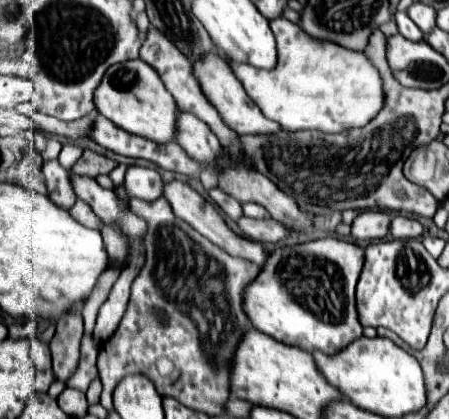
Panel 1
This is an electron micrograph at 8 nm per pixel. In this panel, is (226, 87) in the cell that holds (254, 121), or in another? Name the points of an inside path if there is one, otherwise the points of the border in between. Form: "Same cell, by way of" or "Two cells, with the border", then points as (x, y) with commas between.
Same cell, by way of (238, 105)

